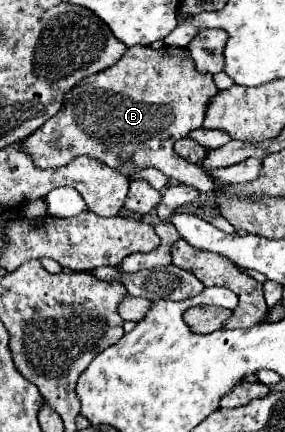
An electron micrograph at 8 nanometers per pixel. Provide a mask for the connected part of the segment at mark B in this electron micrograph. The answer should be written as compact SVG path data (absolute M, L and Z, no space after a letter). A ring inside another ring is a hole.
M134 46L128 48L114 66L100 70L92 74L92 78L84 78L80 84L76 84L64 96L64 106L58 110L58 114L46 120L44 126L40 126L22 142L22 152L26 152L38 168L60 168L78 156L96 158L126 176L132 176L144 168L158 168L168 178L200 190L200 196L212 194L214 182L208 178L208 174L200 166L180 158L172 146L176 140L202 126L208 98L212 98L216 92L218 88L212 76L196 72L186 48L162 46L160 50L152 50L150 46Z

